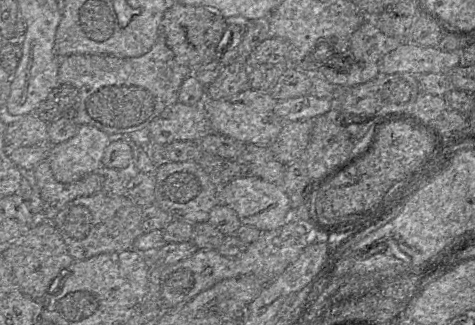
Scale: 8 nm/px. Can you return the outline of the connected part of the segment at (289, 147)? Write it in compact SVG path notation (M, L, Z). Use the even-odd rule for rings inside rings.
M313 119L285 122L270 146L275 158L285 165L298 160L308 145L312 127Z

